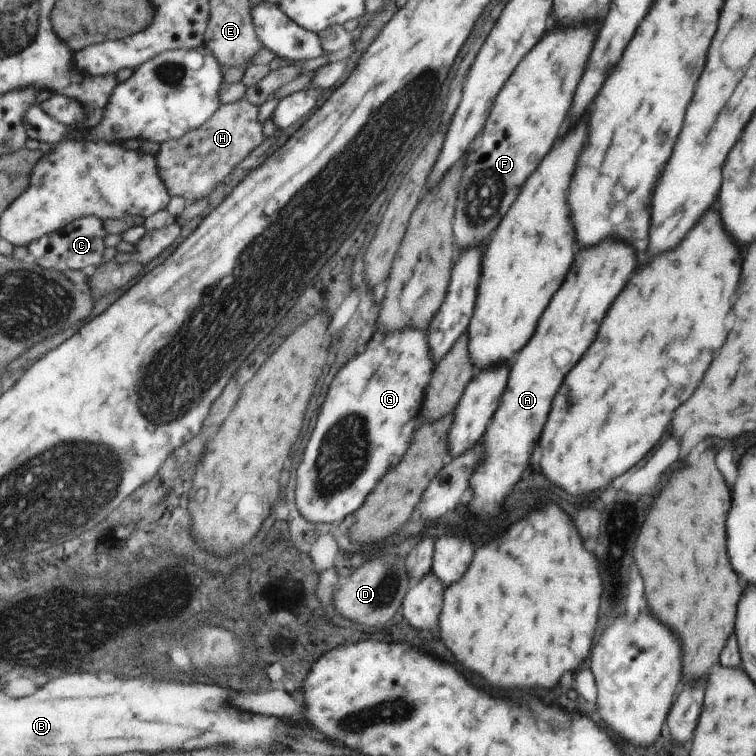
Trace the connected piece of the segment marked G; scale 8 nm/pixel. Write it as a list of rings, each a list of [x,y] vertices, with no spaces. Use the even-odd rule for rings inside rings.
[[[422,330],[386,332],[338,370],[328,387],[326,400],[320,406],[318,420],[296,472],[295,500],[299,513],[306,520],[319,527],[330,526],[330,522],[334,522],[335,528],[348,514],[359,510],[364,498],[380,479],[403,459],[414,442],[412,434],[415,434],[416,418],[422,408],[426,386],[434,378],[432,370],[434,362],[430,356],[430,346],[426,332]]]

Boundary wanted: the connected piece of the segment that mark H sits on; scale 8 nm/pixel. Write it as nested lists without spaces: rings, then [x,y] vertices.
[[[240,97],[233,103],[220,104],[219,110],[202,127],[195,128],[194,131],[188,131],[186,135],[160,145],[155,157],[158,177],[164,183],[166,191],[171,197],[182,197],[188,204],[191,204],[200,198],[204,198],[204,196],[208,196],[216,188],[217,184],[222,184],[224,178],[232,172],[238,162],[242,162],[252,150],[262,144],[262,140],[264,140],[262,132],[264,132],[262,124],[258,122],[258,107],[252,105],[249,100]]]

